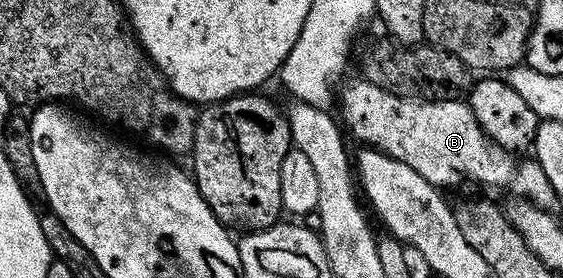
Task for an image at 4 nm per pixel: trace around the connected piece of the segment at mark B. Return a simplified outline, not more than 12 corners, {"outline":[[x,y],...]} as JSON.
{"outline":[[366,79],[341,93],[366,146],[440,189],[517,170],[464,100],[408,99]]}

